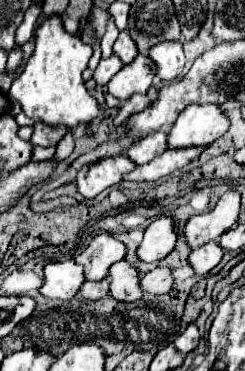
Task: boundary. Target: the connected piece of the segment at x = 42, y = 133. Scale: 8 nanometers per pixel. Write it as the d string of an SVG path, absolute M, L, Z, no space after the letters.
M36 122L34 124L34 134L32 134L32 142L34 142L34 146L54 146L54 144L58 144L60 142L60 138L66 134L66 128L62 126L58 126L58 128L54 128L54 126L46 126L46 124L42 124L42 122Z

